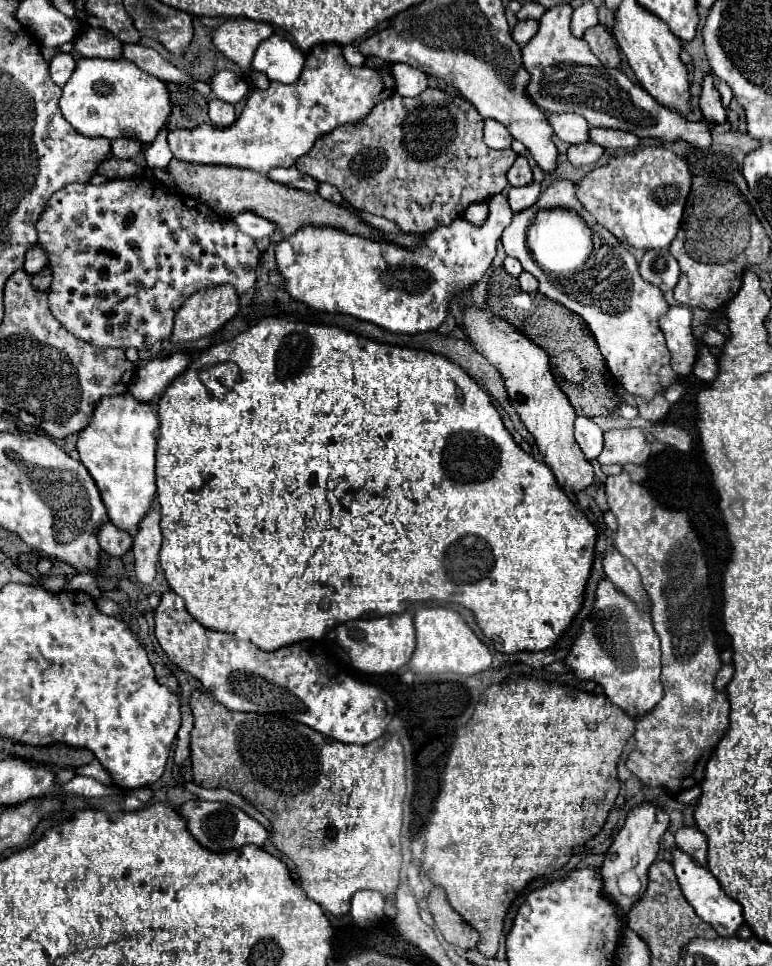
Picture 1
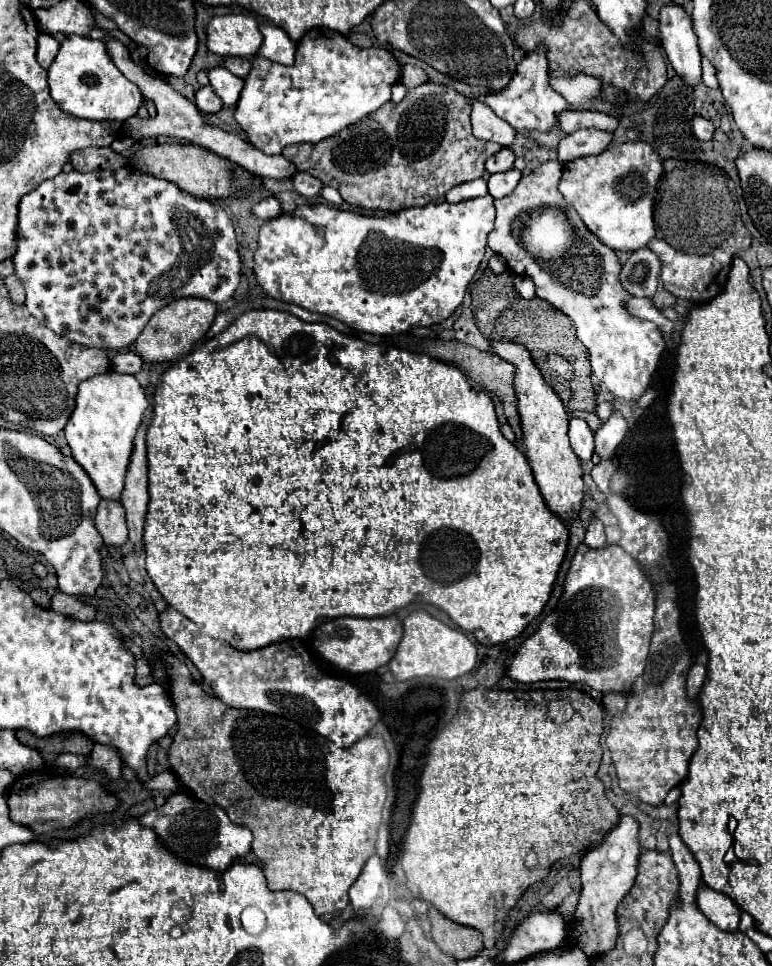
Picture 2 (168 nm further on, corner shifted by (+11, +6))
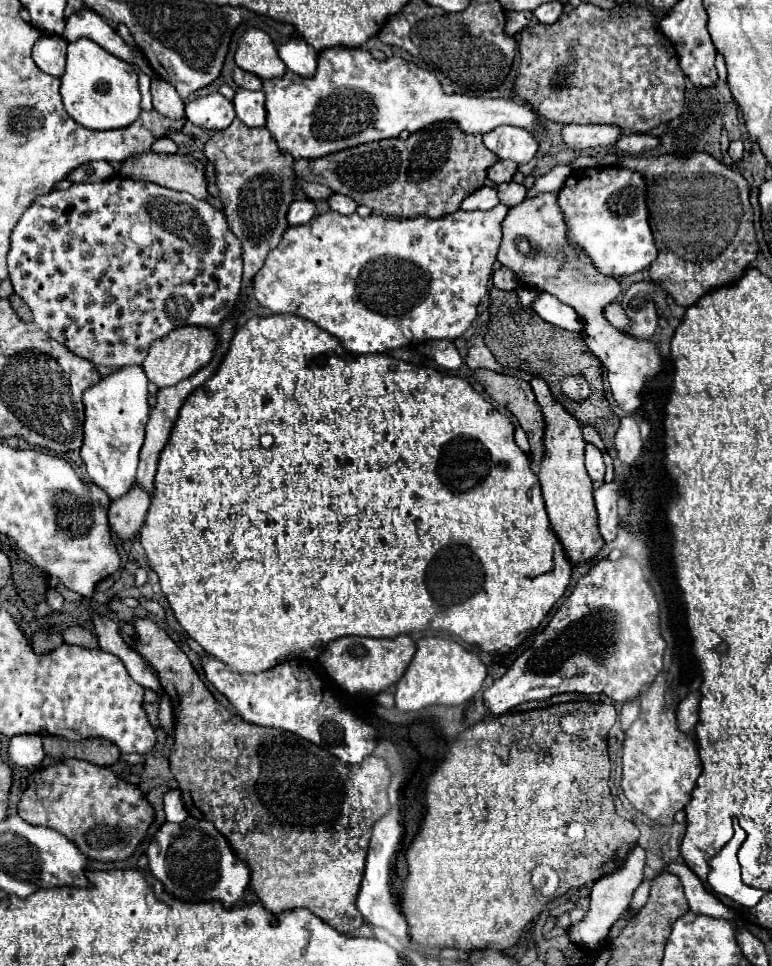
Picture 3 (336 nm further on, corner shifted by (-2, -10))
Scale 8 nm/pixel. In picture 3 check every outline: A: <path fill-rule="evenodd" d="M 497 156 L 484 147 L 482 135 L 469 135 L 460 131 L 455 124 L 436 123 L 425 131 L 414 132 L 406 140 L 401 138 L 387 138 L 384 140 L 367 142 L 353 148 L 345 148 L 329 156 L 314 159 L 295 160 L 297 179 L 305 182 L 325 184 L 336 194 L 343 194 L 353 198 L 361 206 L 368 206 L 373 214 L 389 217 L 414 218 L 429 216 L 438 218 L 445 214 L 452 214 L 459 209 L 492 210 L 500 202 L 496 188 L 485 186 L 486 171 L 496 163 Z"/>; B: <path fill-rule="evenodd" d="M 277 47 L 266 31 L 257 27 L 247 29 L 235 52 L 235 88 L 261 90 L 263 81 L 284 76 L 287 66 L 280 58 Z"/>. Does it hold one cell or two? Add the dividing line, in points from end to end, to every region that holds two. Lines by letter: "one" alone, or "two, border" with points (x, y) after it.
A: two, border (484, 185), (472, 191), (461, 202), (460, 208)
B: two, border (237, 67), (239, 66), (250, 71), (263, 80)

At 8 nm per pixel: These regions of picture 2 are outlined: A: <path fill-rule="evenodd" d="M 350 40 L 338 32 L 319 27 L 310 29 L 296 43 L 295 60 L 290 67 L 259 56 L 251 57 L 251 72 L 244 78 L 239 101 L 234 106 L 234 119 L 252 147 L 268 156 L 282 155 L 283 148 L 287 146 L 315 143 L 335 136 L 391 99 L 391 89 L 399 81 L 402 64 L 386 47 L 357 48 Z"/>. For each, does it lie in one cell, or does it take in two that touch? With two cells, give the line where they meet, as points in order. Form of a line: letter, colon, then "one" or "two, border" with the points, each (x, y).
A: one

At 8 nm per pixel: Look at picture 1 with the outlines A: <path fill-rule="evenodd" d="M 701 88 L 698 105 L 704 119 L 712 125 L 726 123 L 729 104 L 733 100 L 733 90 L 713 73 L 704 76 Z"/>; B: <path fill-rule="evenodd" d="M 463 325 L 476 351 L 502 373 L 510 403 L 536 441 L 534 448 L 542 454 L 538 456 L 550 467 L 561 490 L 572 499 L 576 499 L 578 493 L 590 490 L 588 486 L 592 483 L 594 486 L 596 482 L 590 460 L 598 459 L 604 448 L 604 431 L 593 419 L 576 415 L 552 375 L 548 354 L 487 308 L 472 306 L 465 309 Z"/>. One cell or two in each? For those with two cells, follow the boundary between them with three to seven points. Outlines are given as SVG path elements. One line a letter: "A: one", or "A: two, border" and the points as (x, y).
A: two, border (714, 76), (712, 78), (714, 87), (719, 94), (721, 104), (727, 110)
B: two, border (577, 416), (574, 421), (574, 439), (583, 455), (589, 461)

